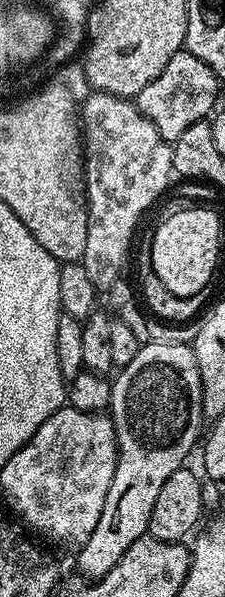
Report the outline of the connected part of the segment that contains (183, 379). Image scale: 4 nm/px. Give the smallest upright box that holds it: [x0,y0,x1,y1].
[77,340,203,581]

